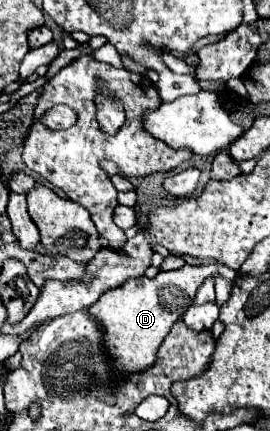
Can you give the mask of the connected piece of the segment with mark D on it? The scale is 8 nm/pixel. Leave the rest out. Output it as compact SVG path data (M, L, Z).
M222 263L184 265L182 269L176 271L160 271L152 279L148 277L128 279L124 285L110 289L110 293L100 297L88 311L104 327L106 333L104 341L110 357L114 359L114 367L128 373L150 367L156 361L156 353L164 337L170 333L174 321L178 321L186 313L186 309L194 303L198 287L210 275L222 275L232 281L236 279L238 271Z

